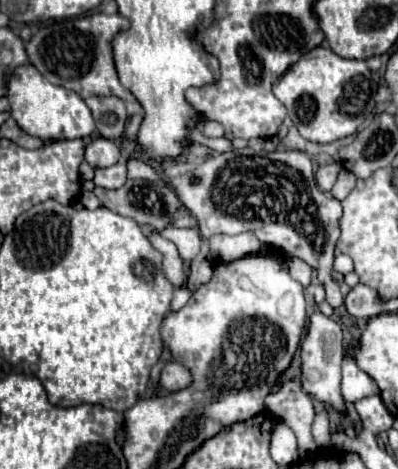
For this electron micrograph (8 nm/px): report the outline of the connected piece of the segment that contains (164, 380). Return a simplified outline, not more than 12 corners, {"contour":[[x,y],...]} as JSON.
{"contour":[[169,361],[161,369],[159,385],[179,391],[191,383],[183,365]]}

